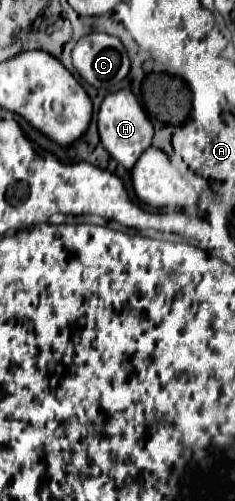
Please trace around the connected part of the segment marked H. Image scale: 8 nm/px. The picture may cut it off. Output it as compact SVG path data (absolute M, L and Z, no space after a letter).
M123 88L119 92L111 92L103 98L97 124L99 124L99 136L101 136L103 148L111 154L113 160L123 164L127 170L131 170L135 166L135 162L139 160L139 156L151 146L153 126L149 122L149 116L145 114L145 110L139 104L139 100L135 98L135 94L127 88Z

